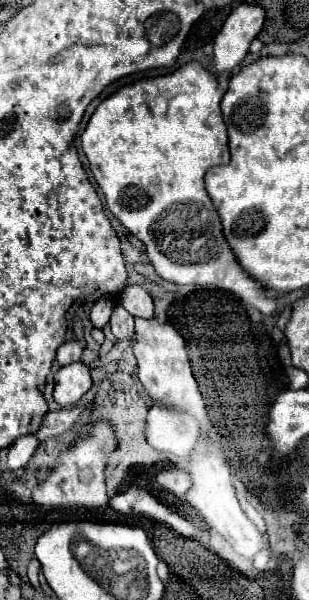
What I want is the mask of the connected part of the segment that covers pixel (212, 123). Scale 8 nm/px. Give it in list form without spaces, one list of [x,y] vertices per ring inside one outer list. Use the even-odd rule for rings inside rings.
[[[196,61],[186,63],[168,75],[138,79],[130,85],[122,85],[96,107],[80,137],[82,149],[90,161],[96,183],[106,197],[108,209],[132,235],[144,241],[146,253],[162,279],[178,285],[218,287],[242,297],[264,315],[272,315],[276,311],[276,301],[268,297],[266,291],[262,291],[262,287],[258,287],[254,279],[242,271],[242,267],[238,267],[238,261],[224,241],[220,217],[204,189],[206,169],[230,161],[226,125],[222,123],[220,113],[222,95],[224,93],[218,89],[216,77]]]

